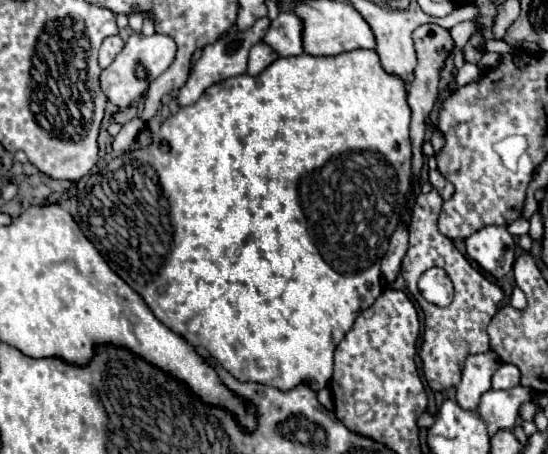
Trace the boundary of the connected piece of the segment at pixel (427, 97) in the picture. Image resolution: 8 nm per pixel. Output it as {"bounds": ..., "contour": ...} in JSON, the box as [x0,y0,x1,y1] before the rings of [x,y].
{"bounds":[408,24,454,176],"contour":[[[436,24],[418,26],[412,34],[412,38],[414,38],[414,46],[416,46],[418,66],[414,68],[414,78],[408,84],[408,104],[412,108],[412,122],[410,122],[410,138],[412,138],[412,152],[414,152],[412,172],[416,176],[420,176],[420,170],[422,170],[422,164],[424,164],[424,154],[422,154],[422,142],[424,142],[424,130],[426,130],[424,118],[432,112],[434,102],[438,98],[438,82],[440,82],[442,70],[446,66],[446,60],[454,50],[454,40],[450,36],[450,30],[446,30],[442,26],[436,26]]]}

